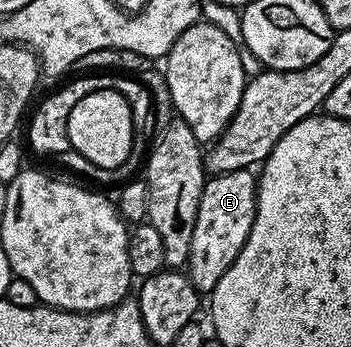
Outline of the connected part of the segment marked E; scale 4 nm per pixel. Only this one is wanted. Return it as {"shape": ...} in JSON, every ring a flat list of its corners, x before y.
{"shape":[[252,169,214,174,206,181,199,200,199,216,195,216,195,232,191,234,191,252,187,263,187,277,199,292,211,292,223,272,239,256,257,211,257,179]]}

